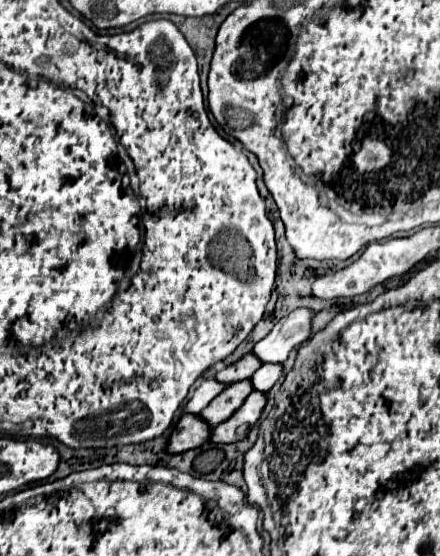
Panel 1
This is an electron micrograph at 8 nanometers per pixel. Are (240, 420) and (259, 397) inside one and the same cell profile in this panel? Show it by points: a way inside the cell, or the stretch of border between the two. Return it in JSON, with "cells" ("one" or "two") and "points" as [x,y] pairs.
{"cells":"one","points":[[247,409]]}

